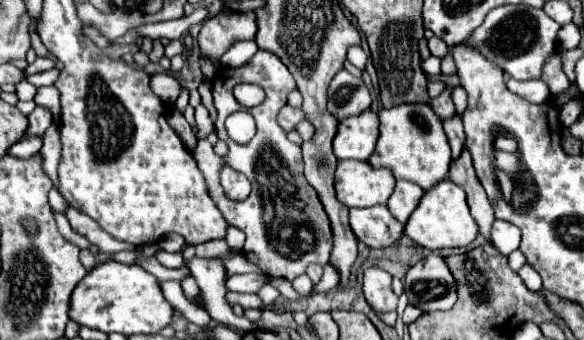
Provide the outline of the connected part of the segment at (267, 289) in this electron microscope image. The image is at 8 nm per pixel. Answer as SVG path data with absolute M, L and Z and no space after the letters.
M271 284L264 285L257 294L265 304L271 304L280 297L280 293Z

